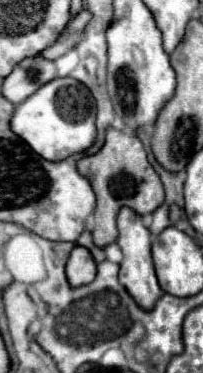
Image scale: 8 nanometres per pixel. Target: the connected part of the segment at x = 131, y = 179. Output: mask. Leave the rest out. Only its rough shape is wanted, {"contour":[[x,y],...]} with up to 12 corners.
{"contour":[[107,129],[77,161],[97,195],[93,243],[117,239],[121,207],[153,213],[163,185],[143,143]]}

